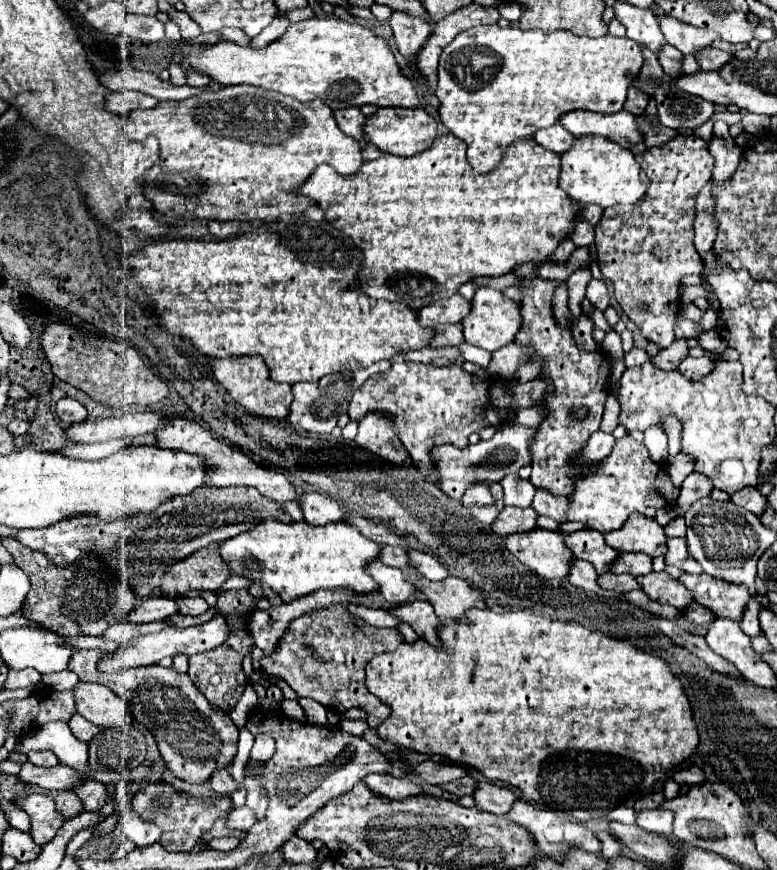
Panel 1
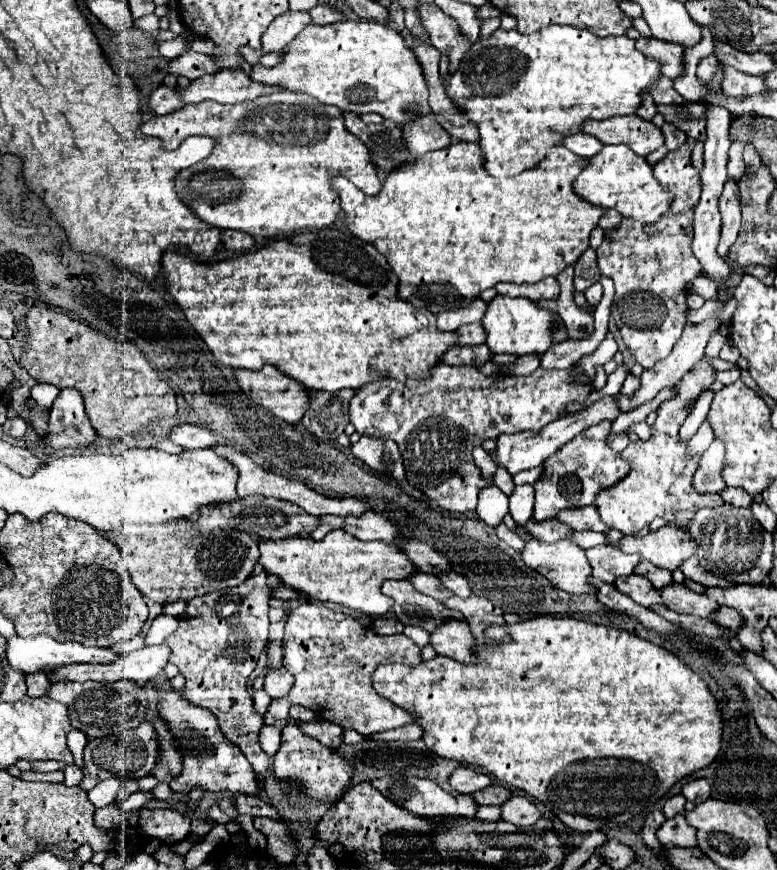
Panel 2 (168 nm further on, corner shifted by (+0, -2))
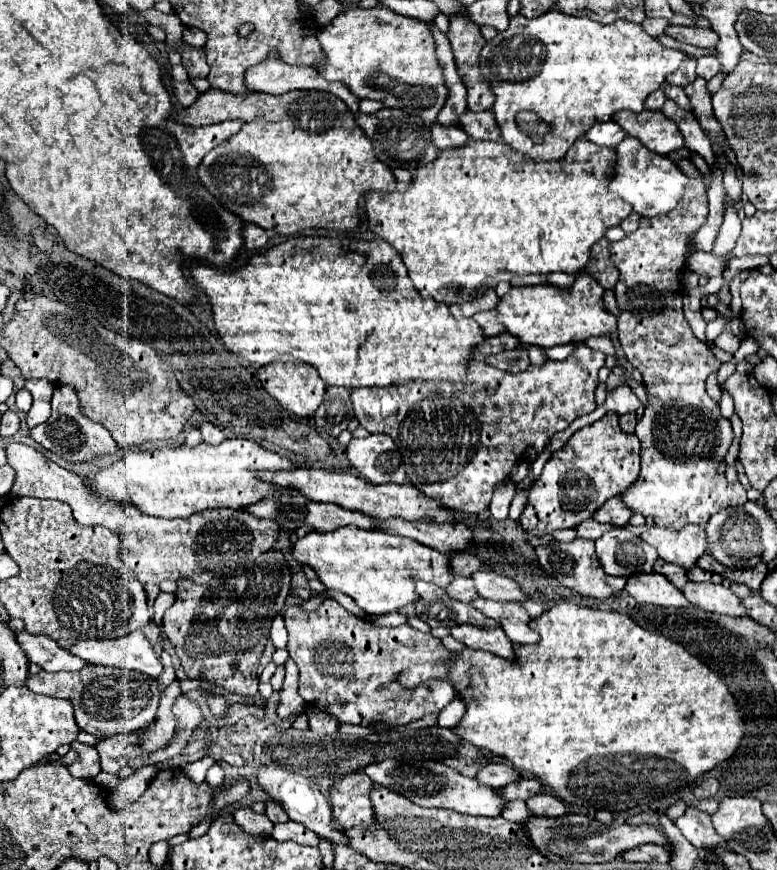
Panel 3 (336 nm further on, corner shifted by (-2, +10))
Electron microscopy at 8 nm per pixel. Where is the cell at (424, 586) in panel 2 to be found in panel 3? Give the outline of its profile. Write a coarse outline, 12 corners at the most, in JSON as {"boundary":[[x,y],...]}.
{"boundary":[[455,576],[447,594],[459,602],[479,598],[473,580]]}

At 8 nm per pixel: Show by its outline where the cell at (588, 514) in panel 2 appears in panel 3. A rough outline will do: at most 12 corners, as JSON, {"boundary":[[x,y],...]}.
{"boundary":[[611,498],[593,518],[627,526],[631,508],[621,498]]}

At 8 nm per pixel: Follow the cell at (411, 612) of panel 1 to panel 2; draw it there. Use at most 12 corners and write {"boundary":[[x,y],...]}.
{"boundary":[[443,618],[429,644],[439,656],[473,660],[475,640],[469,626]]}

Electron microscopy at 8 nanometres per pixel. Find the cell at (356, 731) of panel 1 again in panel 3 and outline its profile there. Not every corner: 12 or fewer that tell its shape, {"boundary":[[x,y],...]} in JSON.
{"boundary":[[453,700],[439,712],[439,726],[457,726],[465,714],[465,702]]}

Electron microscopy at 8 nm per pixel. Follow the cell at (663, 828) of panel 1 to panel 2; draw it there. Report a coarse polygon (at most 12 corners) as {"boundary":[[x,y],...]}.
{"boundary":[[683,814],[669,818],[657,830],[663,844],[697,846],[693,828]]}

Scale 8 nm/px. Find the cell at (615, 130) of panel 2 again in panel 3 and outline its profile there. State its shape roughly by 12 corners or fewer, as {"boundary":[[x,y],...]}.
{"boundary":[[617,112],[615,122],[653,152],[685,146],[663,112]]}

